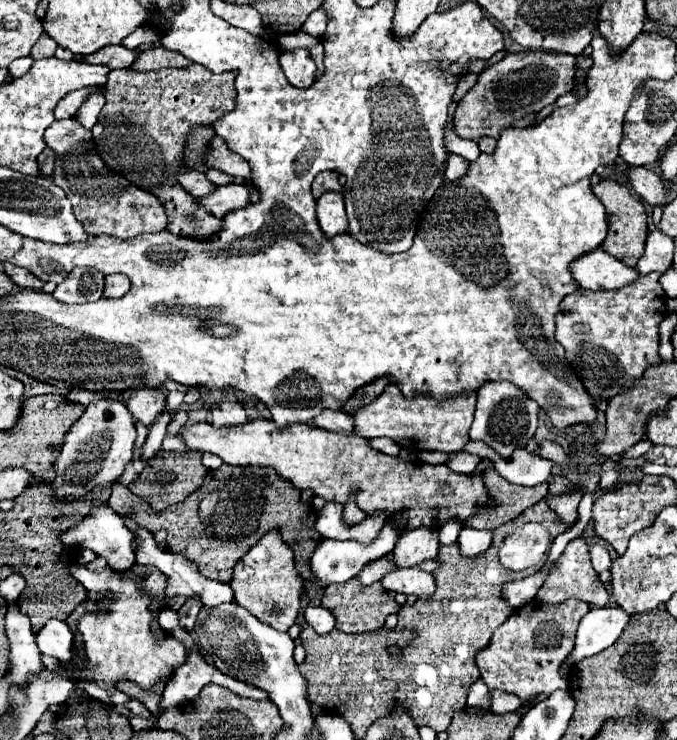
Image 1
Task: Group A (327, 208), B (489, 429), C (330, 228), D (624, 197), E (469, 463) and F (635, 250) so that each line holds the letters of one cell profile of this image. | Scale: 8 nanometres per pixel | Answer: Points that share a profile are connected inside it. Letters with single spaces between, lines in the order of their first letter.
A C
B
D F
E

